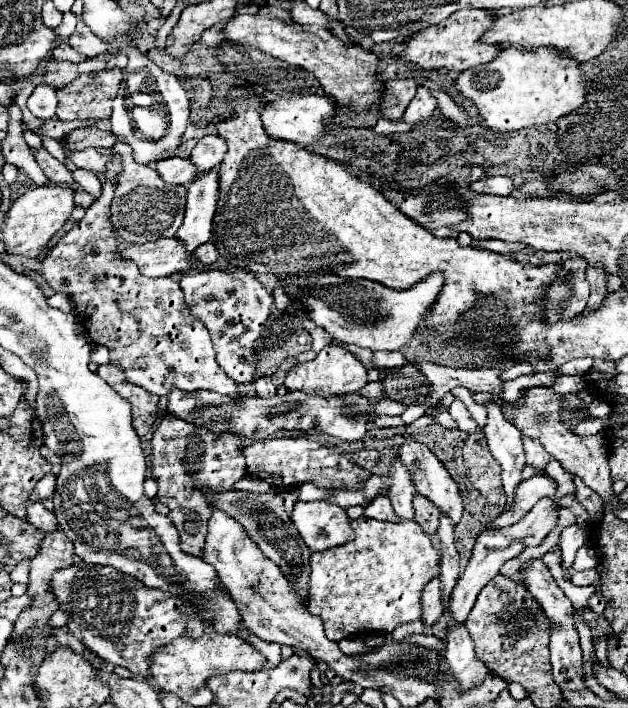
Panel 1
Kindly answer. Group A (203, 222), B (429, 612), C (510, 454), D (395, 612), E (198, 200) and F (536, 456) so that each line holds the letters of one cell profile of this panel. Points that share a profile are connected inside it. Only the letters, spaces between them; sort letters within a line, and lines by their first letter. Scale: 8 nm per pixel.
A E
B
C
D
F

